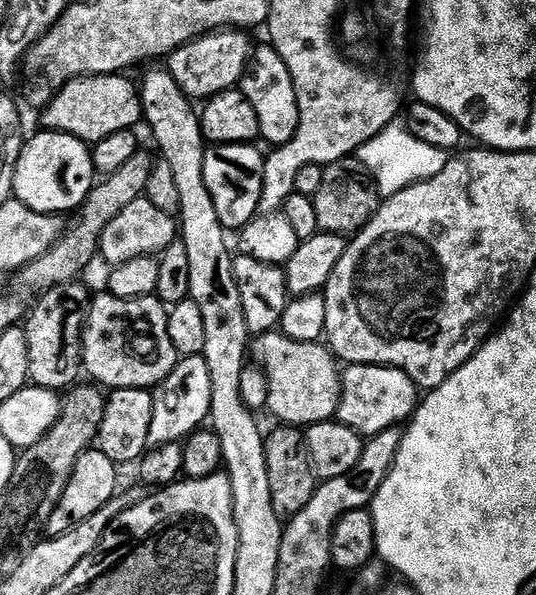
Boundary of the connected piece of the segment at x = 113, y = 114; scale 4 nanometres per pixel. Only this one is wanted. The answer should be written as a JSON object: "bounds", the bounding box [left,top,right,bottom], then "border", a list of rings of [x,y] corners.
{"bounds":[40,73,143,145],"border":[[[118,73],[115,75],[83,75],[78,79],[72,79],[68,85],[65,86],[64,89],[60,91],[60,93],[51,100],[49,106],[44,108],[40,112],[41,115],[41,124],[40,126],[47,131],[62,131],[63,133],[67,133],[68,135],[74,135],[76,139],[81,139],[85,143],[90,145],[97,143],[103,137],[107,137],[111,133],[119,133],[120,131],[128,131],[130,129],[136,128],[136,123],[139,124],[142,122],[143,119],[143,112],[141,110],[141,96],[139,94],[139,87],[136,82],[133,83],[129,79],[124,79],[126,76],[124,74]]]}

